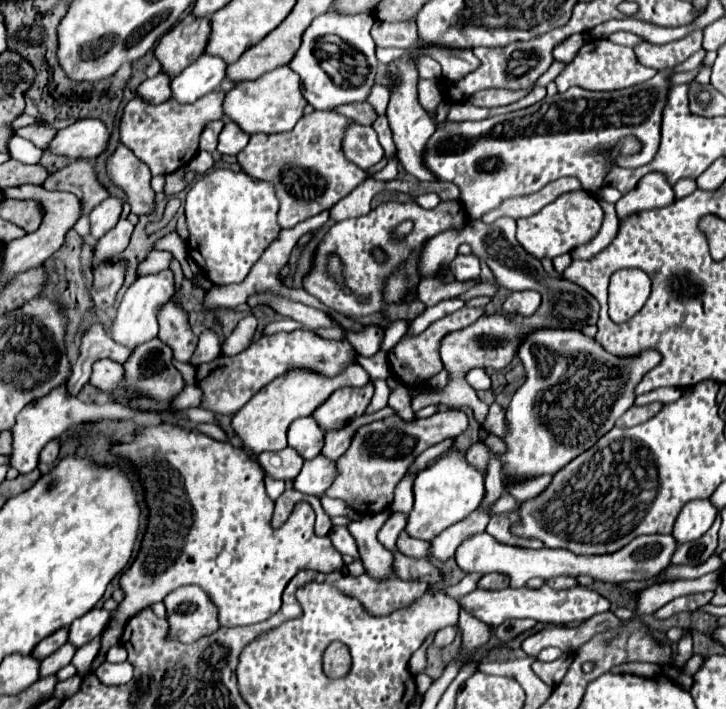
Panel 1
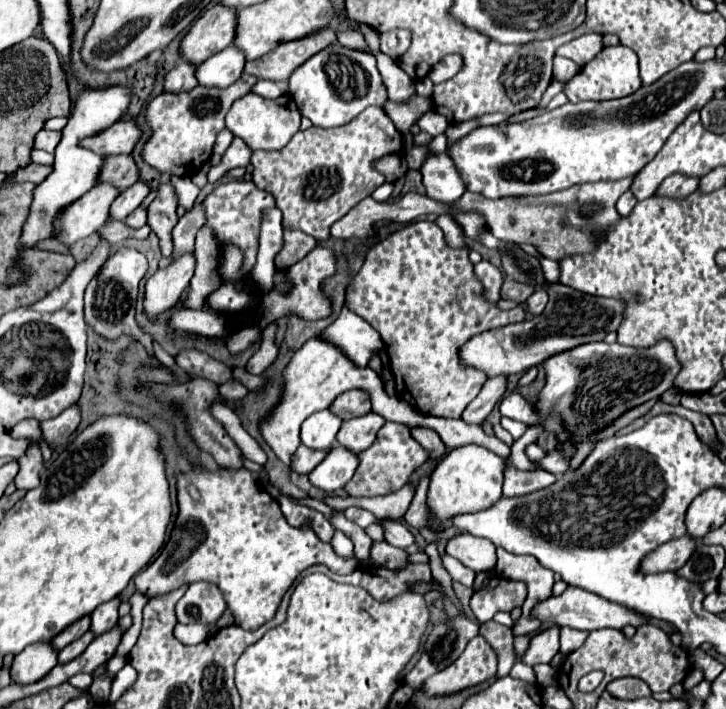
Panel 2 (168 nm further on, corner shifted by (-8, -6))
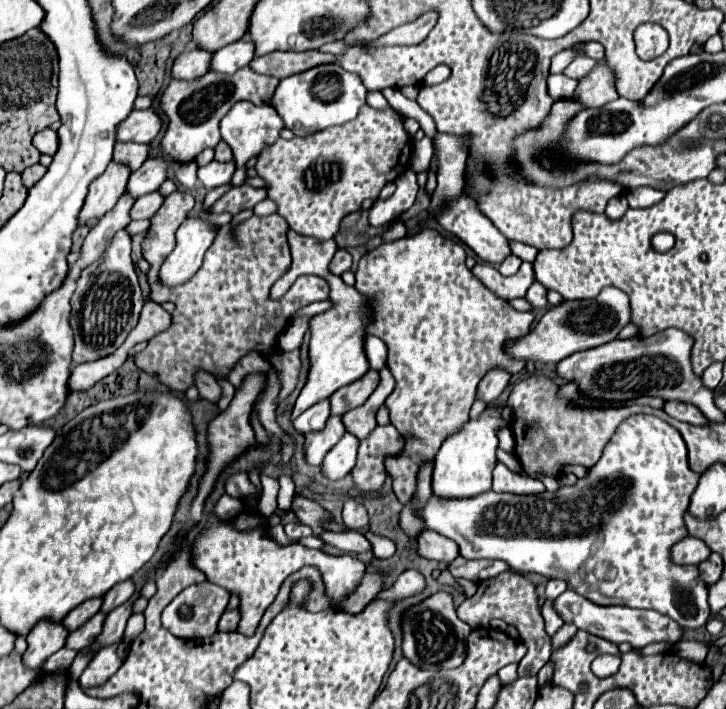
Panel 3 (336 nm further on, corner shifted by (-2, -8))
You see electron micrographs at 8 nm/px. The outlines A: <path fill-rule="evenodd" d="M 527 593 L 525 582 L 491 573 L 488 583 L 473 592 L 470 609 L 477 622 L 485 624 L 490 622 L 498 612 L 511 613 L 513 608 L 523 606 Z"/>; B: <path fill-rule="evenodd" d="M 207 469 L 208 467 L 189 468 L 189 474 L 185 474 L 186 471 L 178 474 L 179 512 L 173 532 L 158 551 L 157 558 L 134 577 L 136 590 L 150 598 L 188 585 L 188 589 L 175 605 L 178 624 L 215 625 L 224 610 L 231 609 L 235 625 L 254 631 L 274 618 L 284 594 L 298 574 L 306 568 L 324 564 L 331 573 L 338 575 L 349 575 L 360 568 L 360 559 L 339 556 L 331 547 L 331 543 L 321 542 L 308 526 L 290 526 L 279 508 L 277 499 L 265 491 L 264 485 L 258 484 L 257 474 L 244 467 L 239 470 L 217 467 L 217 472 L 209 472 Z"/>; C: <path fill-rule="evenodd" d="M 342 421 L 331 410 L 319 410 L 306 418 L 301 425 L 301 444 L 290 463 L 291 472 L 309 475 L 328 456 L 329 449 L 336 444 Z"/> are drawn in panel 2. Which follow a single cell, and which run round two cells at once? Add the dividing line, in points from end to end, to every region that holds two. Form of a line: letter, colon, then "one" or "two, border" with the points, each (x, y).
A: one
B: two, border (188, 585), (192, 581), (210, 581), (220, 590), (228, 608)
C: two, border (302, 443), (314, 449), (326, 448), (328, 450)

